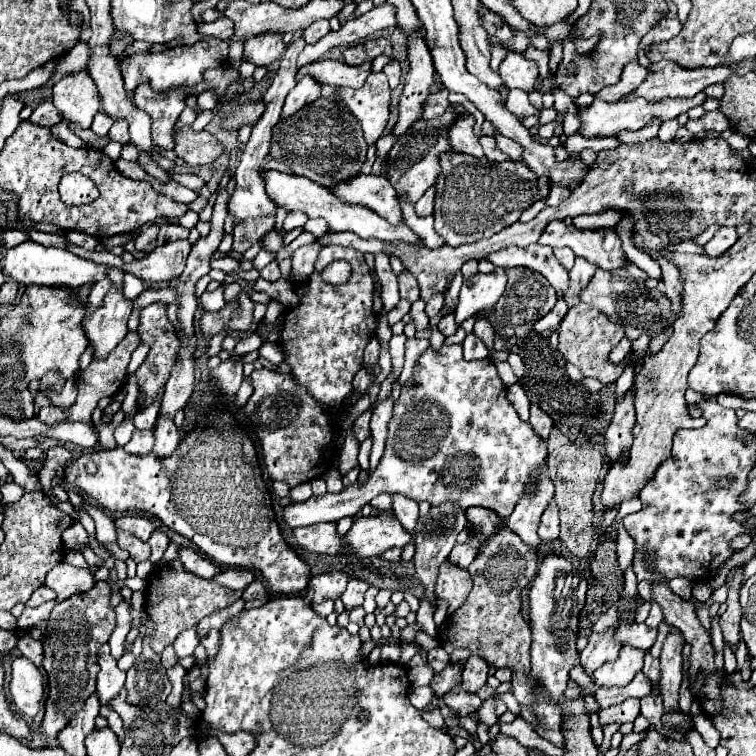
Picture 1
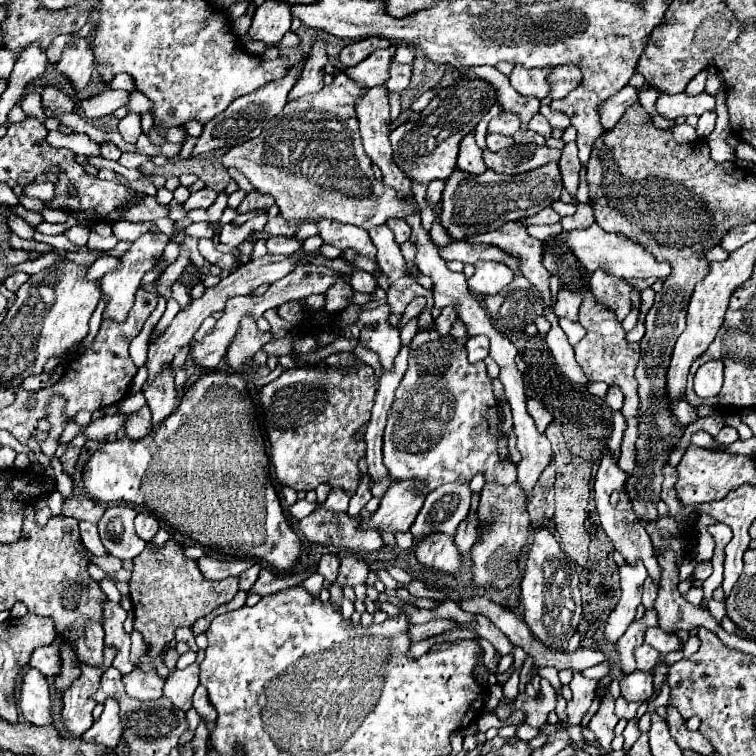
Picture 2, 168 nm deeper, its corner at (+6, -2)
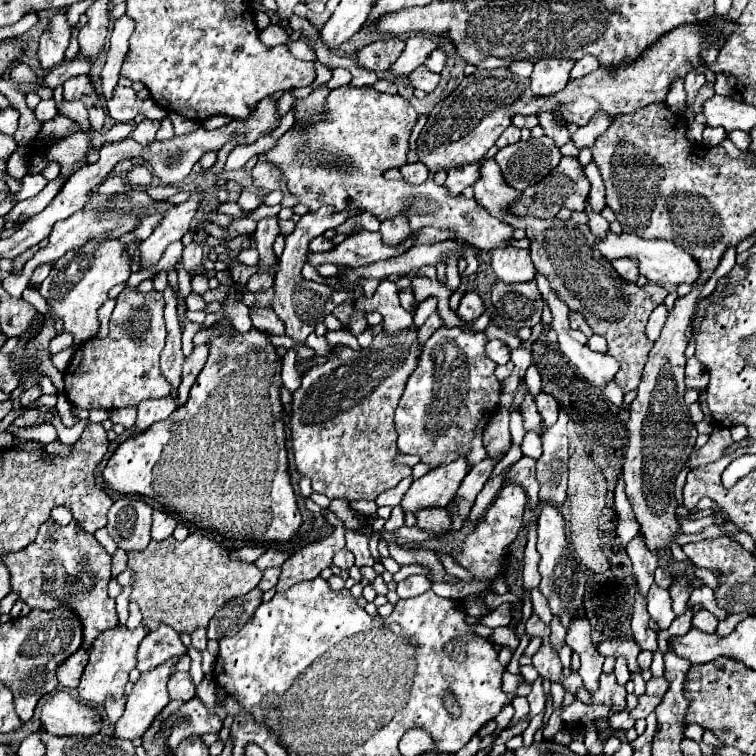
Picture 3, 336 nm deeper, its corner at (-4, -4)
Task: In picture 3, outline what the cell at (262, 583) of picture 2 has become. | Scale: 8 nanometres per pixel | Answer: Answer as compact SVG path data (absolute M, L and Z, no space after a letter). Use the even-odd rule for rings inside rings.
M329 509L324 510L322 515L334 525L334 531L328 538L304 546L300 552L296 552L290 560L284 562L276 590L288 590L302 580L316 578L324 568L330 566L334 552L344 548L344 525Z

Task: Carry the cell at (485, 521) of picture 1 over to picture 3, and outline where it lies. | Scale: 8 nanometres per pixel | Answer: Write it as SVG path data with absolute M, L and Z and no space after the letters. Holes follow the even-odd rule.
M498 408L494 418L490 420L488 428L484 430L484 446L494 456L500 456L504 452L504 448L508 448L512 444L510 432L508 432L508 420L510 420L508 408Z

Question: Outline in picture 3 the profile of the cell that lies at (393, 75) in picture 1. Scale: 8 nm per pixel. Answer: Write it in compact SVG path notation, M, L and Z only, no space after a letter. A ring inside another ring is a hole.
M422 66L410 74L410 80L412 80L414 88L420 88L424 92L432 92L436 88L436 84L440 82L440 74L434 74L426 66Z

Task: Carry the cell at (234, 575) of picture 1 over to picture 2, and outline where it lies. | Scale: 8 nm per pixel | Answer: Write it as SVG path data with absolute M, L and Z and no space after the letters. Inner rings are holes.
M256 562L254 566L250 566L248 570L244 570L244 572L240 574L240 590L248 592L248 590L250 590L250 586L256 582L258 572L260 572L260 564L258 564L258 562Z

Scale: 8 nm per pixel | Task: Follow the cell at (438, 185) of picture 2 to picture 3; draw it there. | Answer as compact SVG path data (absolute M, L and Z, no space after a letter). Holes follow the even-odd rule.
M470 162L464 166L450 168L446 186L450 188L450 194L462 194L462 190L472 186L478 178L480 178L480 162Z

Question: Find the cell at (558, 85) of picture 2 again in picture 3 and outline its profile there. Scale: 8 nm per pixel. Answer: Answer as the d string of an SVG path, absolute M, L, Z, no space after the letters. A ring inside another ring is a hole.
M584 56L582 60L578 60L578 62L574 64L574 68L572 68L572 72L570 72L570 78L576 80L576 78L582 78L582 76L594 72L594 70L596 70L596 62L592 62L592 56Z

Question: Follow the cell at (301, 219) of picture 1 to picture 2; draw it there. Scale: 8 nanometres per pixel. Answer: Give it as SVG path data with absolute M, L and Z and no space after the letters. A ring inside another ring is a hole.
M326 218L318 220L316 226L326 244L332 244L336 248L354 248L358 254L376 260L376 248L366 230Z

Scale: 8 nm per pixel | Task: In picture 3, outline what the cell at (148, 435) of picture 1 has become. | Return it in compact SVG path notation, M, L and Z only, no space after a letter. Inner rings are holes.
M160 398L160 400L142 400L138 404L138 420L136 420L136 428L140 430L148 430L154 422L160 422L164 418L168 418L174 410L178 408L178 402L168 398Z

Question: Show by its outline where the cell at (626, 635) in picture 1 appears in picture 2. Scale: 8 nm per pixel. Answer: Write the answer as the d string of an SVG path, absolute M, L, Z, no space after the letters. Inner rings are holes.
M648 628L644 634L644 642L650 644L652 648L656 648L662 656L666 656L668 652L672 652L680 646L680 640L676 634L668 634L660 628Z

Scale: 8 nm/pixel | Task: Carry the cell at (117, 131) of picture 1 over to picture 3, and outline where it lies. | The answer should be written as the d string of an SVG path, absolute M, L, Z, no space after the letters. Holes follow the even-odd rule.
M142 120L142 122L136 126L136 130L132 132L132 138L134 138L138 144L142 144L142 146L152 144L152 142L156 140L158 128L160 128L160 122L158 122L158 120Z

